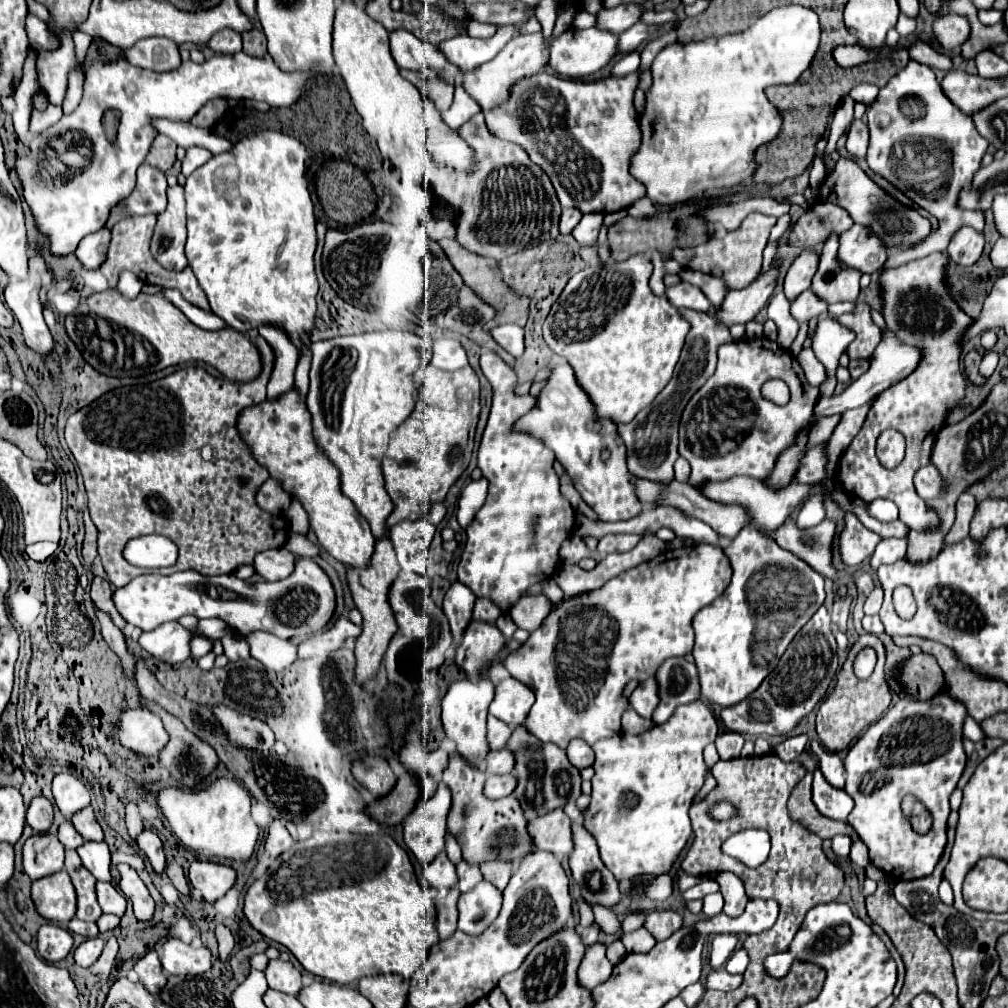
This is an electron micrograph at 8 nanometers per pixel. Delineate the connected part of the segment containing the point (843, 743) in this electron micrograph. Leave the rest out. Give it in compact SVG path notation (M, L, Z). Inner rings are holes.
M863 635L859 637L857 645L851 647L849 657L845 661L845 665L841 667L839 675L837 675L837 687L833 689L833 693L821 701L819 709L817 709L817 733L823 745L827 745L829 751L843 751L863 729L867 729L871 723L875 723L891 705L891 689L885 681L885 673L883 673L883 665L885 665L885 647L883 643L875 637L875 635ZM865 647L875 649L877 653L877 667L873 671L873 675L865 681L857 679L857 675L853 673L853 659L855 655L865 649Z

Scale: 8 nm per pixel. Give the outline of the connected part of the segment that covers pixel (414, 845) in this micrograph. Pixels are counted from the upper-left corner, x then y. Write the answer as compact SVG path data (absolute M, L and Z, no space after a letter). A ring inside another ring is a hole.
M439 783L437 793L429 799L423 799L403 821L405 845L415 853L423 867L427 867L427 863L431 863L441 851L445 851L445 819L449 807L451 793L443 783Z

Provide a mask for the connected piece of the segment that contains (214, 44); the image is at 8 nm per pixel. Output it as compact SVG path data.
M223 29L223 31L217 31L203 47L215 53L237 53L241 51L241 35L237 35L231 29Z

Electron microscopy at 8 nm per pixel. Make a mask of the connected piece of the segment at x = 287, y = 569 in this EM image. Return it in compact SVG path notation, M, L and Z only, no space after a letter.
M285 547L279 549L267 549L255 557L255 571L265 581L279 581L293 573L297 555L287 551Z

